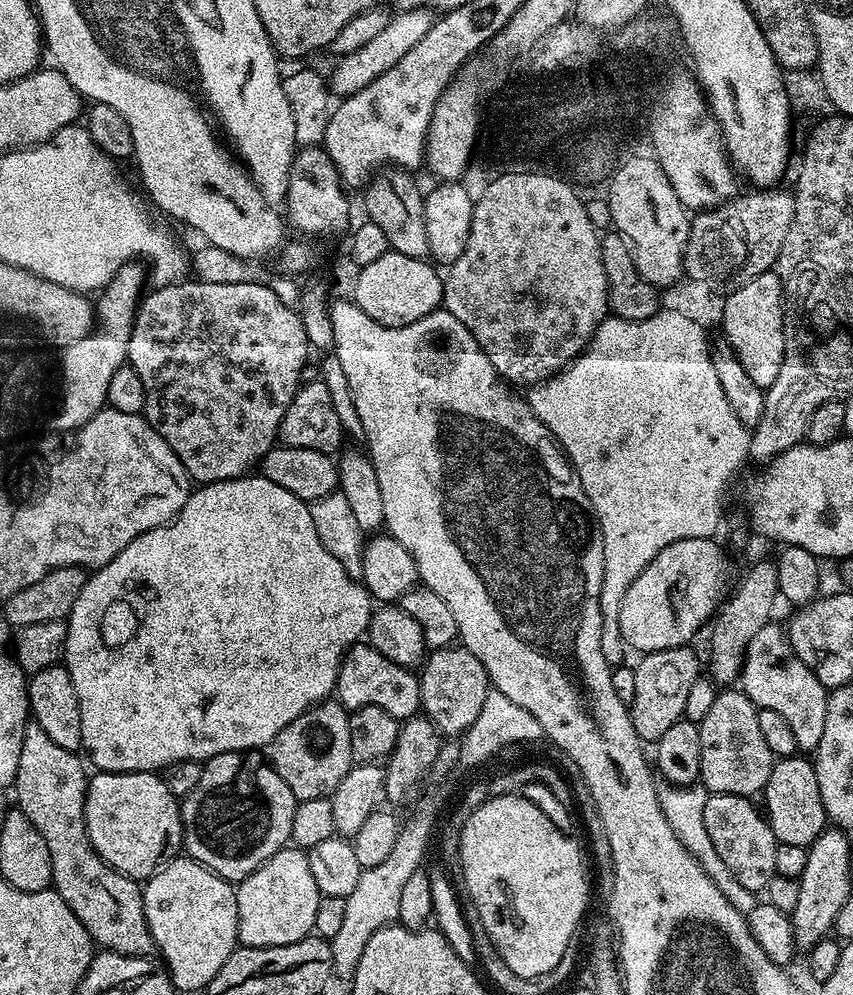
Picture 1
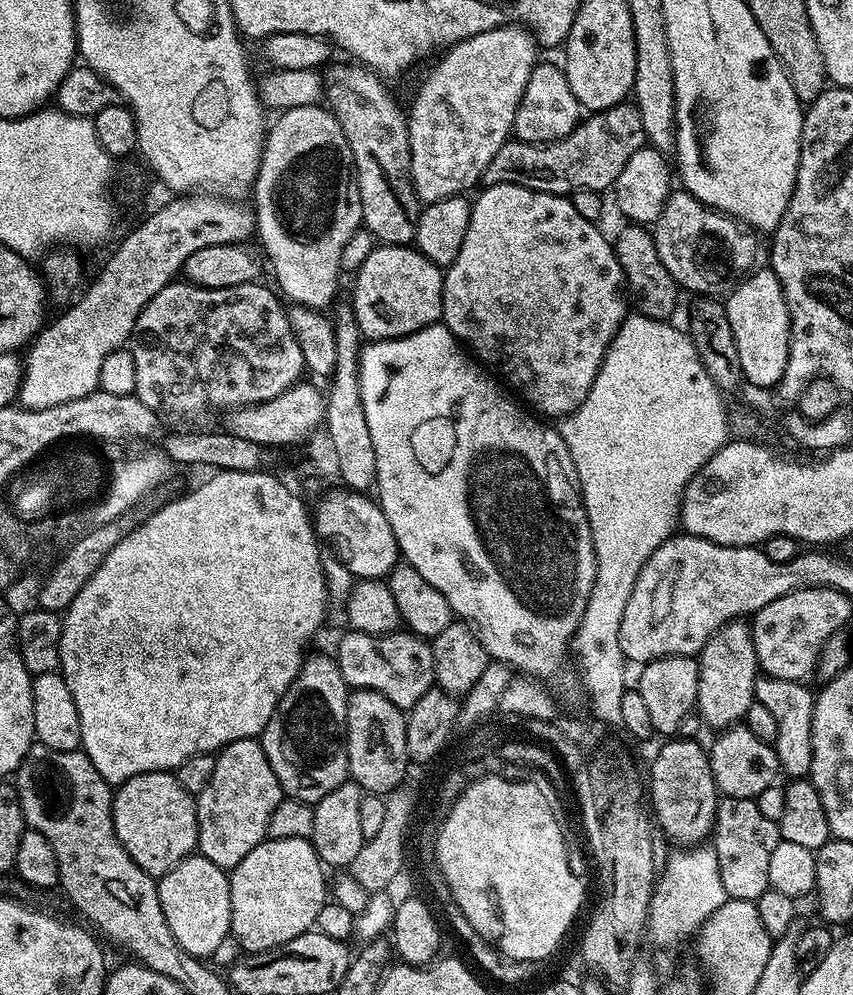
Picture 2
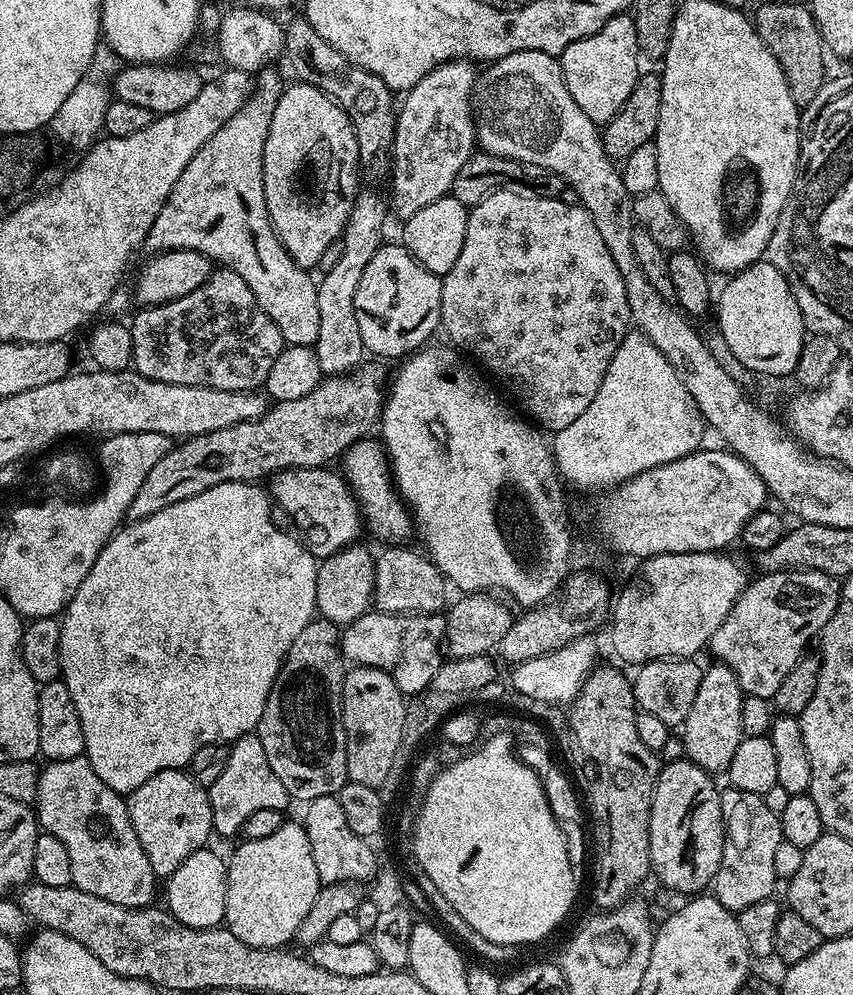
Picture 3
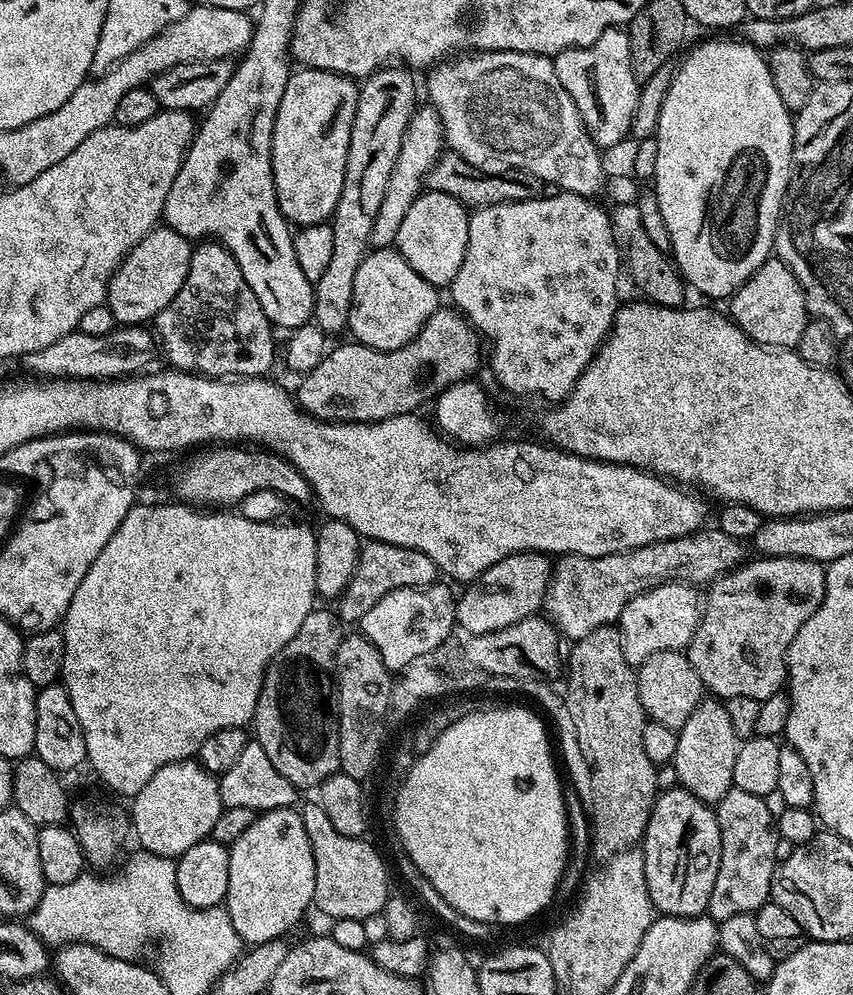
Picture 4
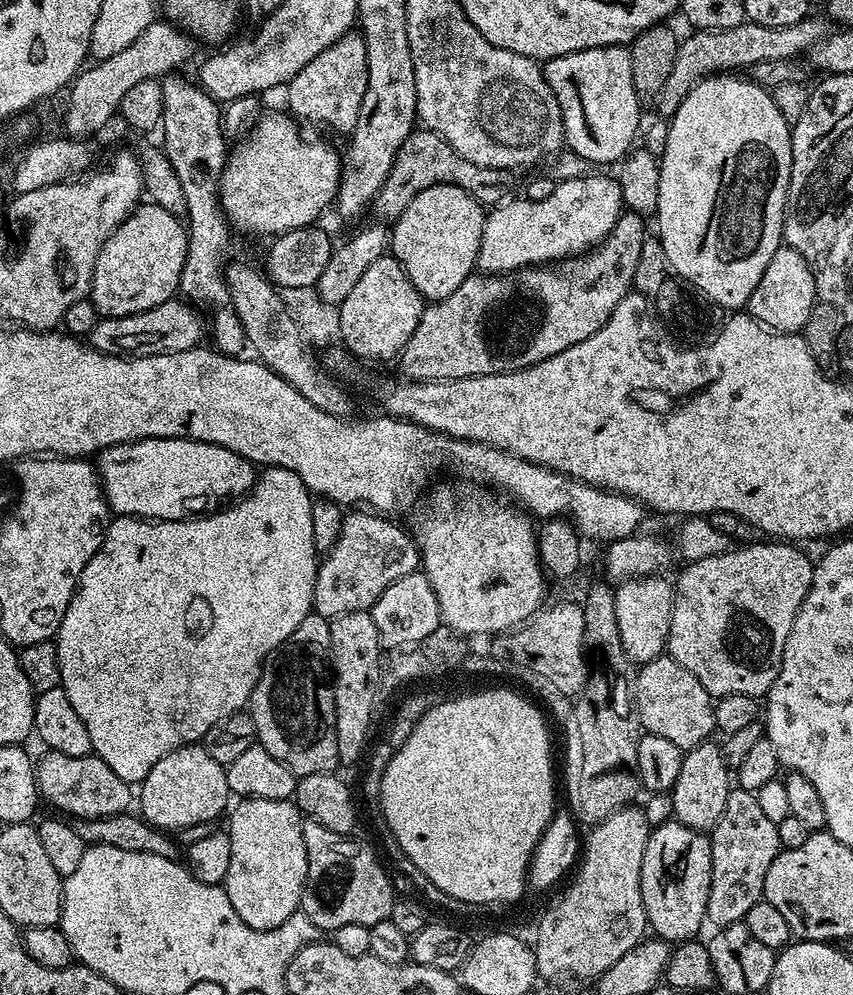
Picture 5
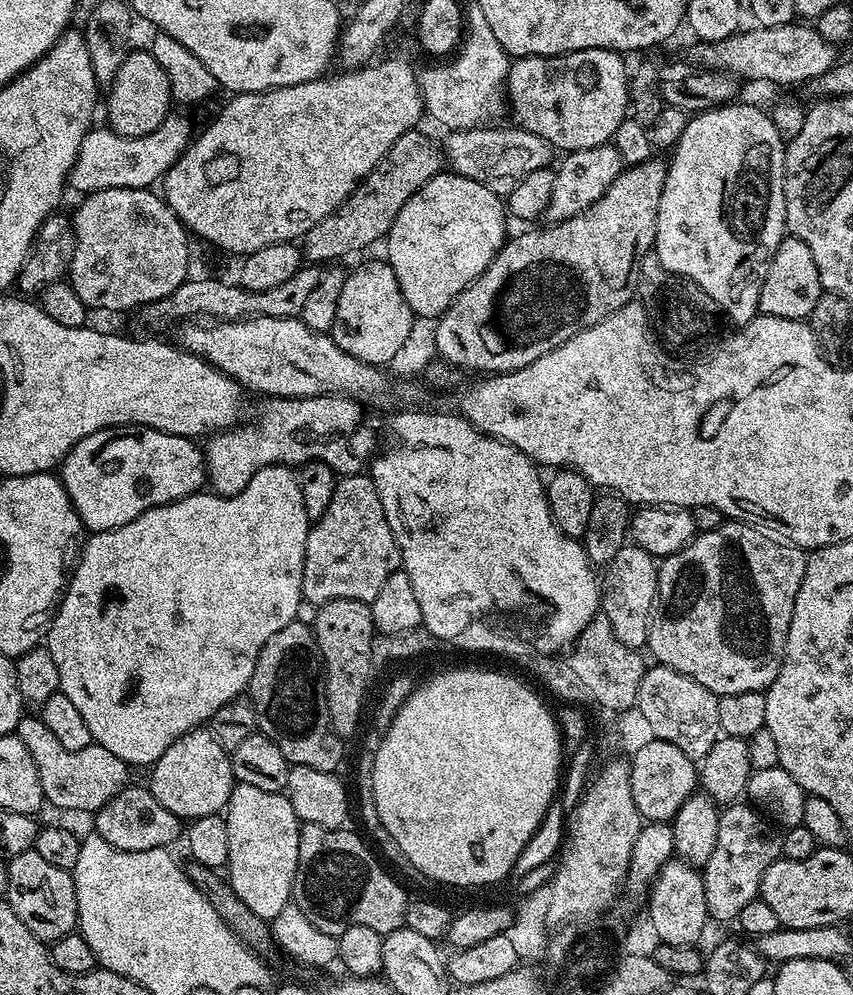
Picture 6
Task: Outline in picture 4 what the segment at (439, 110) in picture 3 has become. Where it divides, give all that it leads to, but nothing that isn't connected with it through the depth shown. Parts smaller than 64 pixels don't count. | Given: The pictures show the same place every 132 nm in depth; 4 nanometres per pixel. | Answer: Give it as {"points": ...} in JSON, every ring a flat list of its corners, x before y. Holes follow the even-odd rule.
{"points":[[431,106,417,107,416,113,406,126,406,134,402,138,402,150,398,150,398,162,394,162,394,174,390,174,390,182,386,185,382,206,378,210,378,218,374,218,372,248,395,245,398,238,398,226,402,226,402,218,406,218,406,210,410,210,410,206,420,196,429,170,445,148,444,127,436,109]]}

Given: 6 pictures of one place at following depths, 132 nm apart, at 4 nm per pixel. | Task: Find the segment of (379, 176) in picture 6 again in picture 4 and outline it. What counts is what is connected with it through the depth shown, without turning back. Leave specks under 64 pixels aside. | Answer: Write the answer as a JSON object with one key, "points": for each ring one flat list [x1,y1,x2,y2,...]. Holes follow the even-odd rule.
{"points":[[451,150,445,151,436,159,426,177,427,187,431,191,450,194,450,198,454,198,469,210,519,200,538,200,541,197,541,183,541,180,534,178,534,174,526,174,526,170,505,168,495,172,483,172,478,170,478,166,470,166,470,162,466,162,457,152]]}

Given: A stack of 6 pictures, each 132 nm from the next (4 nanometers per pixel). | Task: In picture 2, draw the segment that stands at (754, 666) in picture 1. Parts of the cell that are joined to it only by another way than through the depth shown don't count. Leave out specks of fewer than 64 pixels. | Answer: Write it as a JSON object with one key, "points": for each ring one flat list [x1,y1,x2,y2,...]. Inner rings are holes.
{"points":[[761,675,756,682,755,703,766,706,778,725,778,738,774,745,781,773,788,778,804,778,812,771,812,719,814,718,814,692,807,683,786,678]]}

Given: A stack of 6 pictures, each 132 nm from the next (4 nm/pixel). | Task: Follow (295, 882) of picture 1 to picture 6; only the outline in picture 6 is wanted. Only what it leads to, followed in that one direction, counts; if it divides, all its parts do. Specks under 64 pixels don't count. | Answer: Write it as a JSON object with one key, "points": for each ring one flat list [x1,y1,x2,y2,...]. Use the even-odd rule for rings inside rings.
{"points":[[237,783,233,787,226,819,230,830,230,854,226,879,234,894,266,921,275,920,292,900,292,883,298,870,298,838,302,821,294,814,284,792,262,790]]}

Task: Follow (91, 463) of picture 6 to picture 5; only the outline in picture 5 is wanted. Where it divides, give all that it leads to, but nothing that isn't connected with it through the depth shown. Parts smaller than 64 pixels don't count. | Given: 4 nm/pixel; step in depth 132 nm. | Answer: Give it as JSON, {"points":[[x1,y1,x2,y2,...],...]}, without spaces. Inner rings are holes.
{"points":[[146,438,104,448,94,460,104,498,116,516,186,520,211,513,252,490,257,465,217,444,182,438]]}

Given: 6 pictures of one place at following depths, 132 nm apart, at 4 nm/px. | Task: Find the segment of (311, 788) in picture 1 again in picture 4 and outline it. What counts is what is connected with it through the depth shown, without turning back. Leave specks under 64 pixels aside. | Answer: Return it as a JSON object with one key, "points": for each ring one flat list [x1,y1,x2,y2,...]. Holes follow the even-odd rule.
{"points":[[313,607,312,612,306,614,302,626,298,626,298,634,294,634,294,638,290,638,290,642,282,646,280,653,269,664,256,703,255,743,260,744,262,750,266,750,278,774,282,774,282,778,286,778,286,782,290,782,298,790,319,789,322,781,340,771,340,717,336,714,334,703,334,669,342,639,340,627,342,621,331,607]]}

